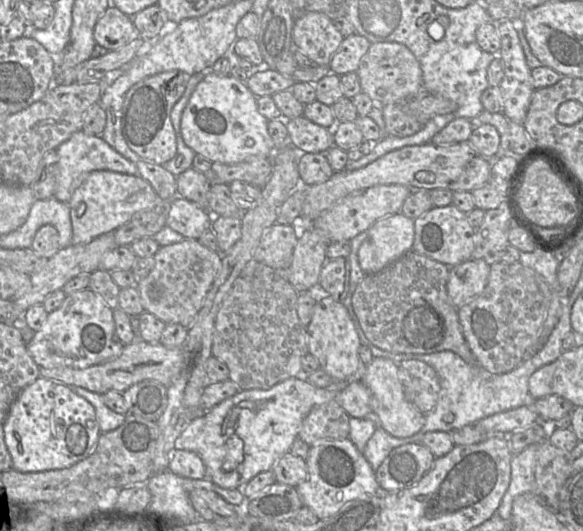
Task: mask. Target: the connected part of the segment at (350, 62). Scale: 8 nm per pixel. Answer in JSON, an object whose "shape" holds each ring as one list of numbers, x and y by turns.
{"shape":[[360,34,344,37,330,60,329,68,337,75,356,72,361,59,367,53,370,42]]}

